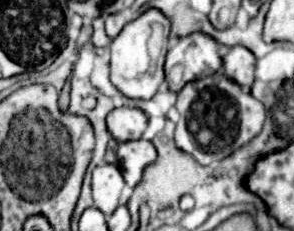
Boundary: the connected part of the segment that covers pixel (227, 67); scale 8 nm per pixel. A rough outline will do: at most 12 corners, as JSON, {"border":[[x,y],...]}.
{"border":[[245,46],[223,56],[223,72],[239,86],[253,84],[255,56]]}

